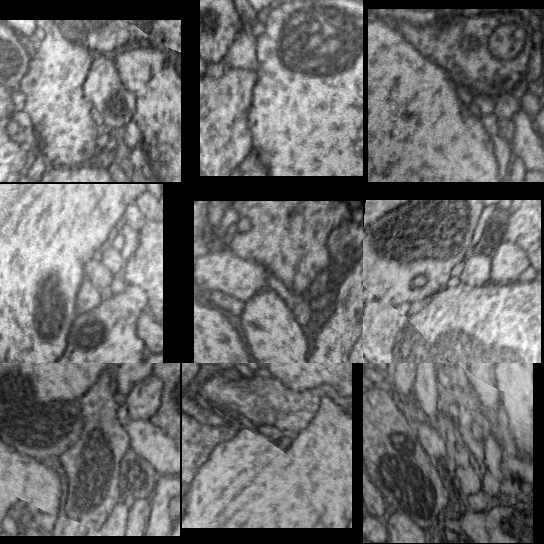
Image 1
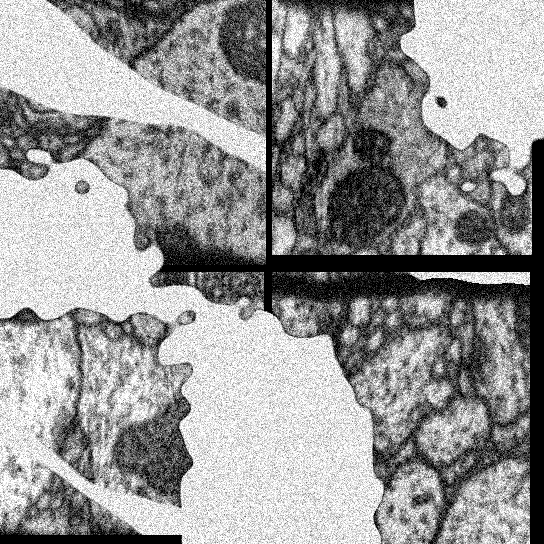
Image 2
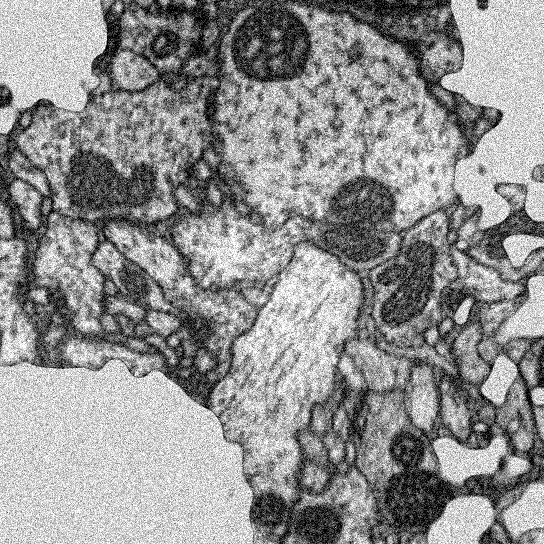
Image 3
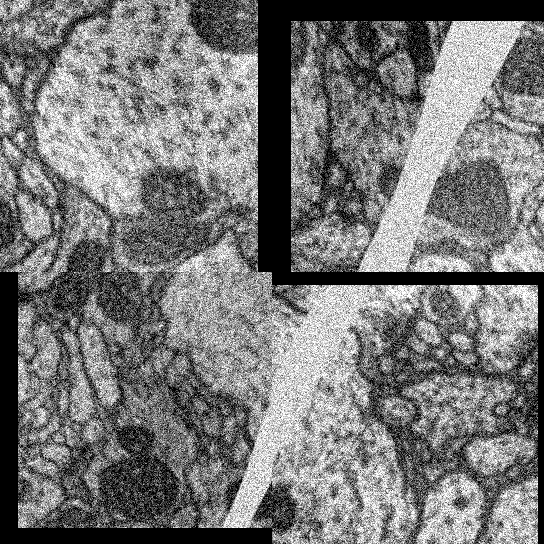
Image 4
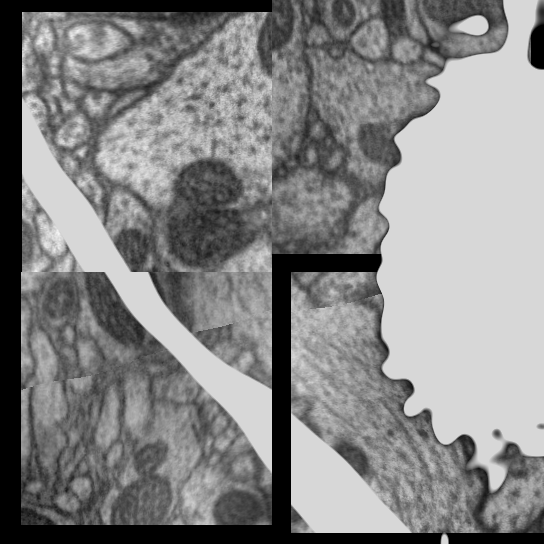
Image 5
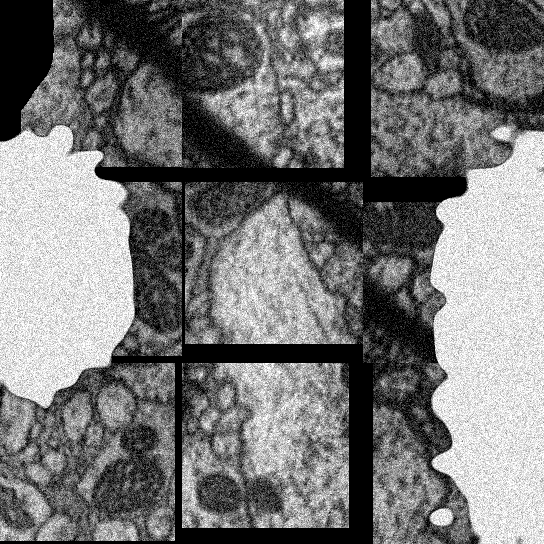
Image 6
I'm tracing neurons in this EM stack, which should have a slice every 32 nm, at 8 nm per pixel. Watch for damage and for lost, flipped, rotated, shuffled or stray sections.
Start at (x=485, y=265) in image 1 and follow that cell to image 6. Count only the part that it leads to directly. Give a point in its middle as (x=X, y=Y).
(x=443, y=83)

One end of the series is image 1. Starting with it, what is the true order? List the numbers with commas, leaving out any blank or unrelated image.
1, 2, 4, 5, 3, 6

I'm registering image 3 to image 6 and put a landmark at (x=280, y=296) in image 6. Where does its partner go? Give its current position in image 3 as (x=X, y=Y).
(x=295, y=322)

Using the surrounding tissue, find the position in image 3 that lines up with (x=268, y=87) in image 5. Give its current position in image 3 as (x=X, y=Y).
(x=297, y=90)

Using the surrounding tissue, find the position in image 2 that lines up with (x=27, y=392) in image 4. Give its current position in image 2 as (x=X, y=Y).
(x=277, y=84)

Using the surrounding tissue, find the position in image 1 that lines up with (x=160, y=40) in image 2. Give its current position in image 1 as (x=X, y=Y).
(x=417, y=48)

